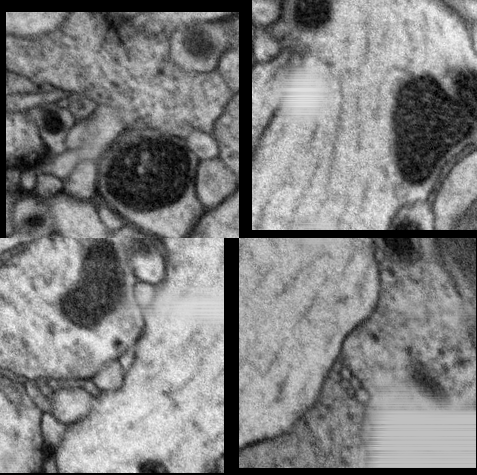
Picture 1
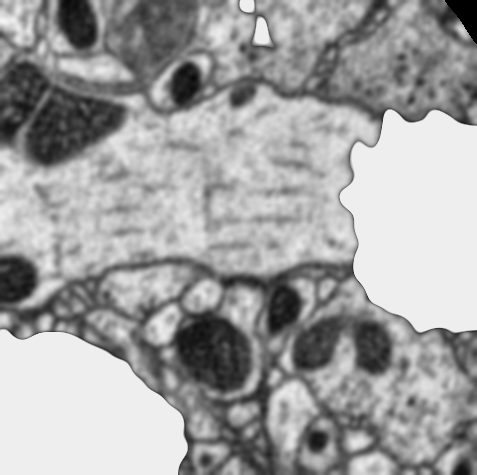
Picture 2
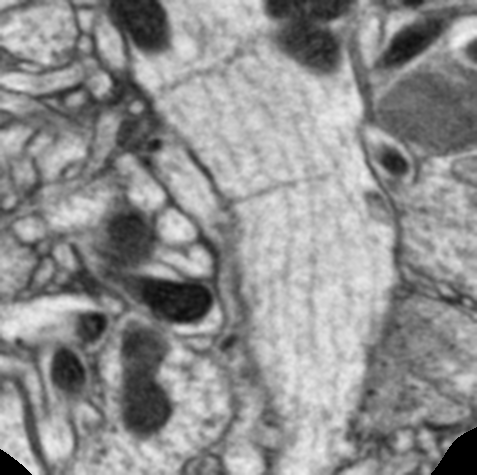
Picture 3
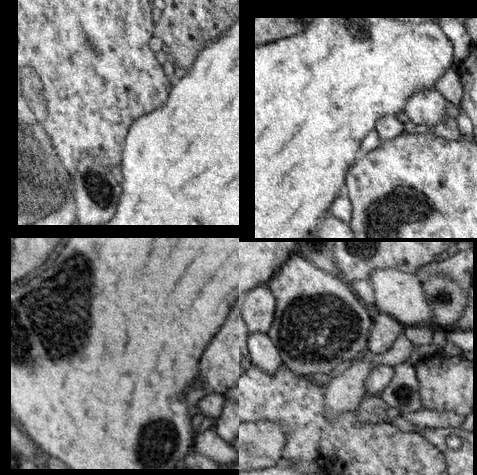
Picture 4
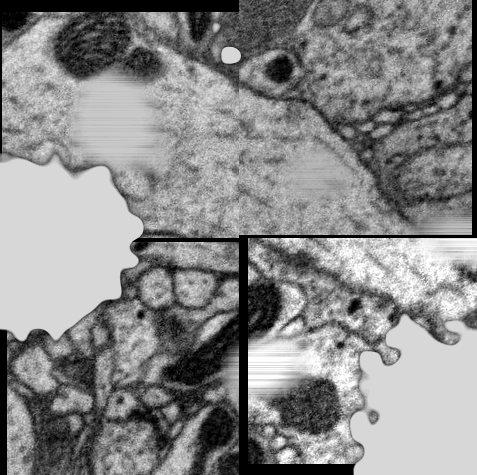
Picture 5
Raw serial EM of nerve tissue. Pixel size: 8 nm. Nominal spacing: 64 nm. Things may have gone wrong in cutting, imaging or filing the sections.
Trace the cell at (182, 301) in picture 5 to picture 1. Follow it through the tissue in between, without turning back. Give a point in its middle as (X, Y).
(213, 181)

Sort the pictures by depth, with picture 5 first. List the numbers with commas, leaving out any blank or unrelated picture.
5, 3, 2, 4, 1

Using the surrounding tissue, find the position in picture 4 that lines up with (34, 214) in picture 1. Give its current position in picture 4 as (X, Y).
(437, 306)

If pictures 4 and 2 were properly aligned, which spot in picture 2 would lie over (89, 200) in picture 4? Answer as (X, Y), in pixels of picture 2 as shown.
(165, 86)

